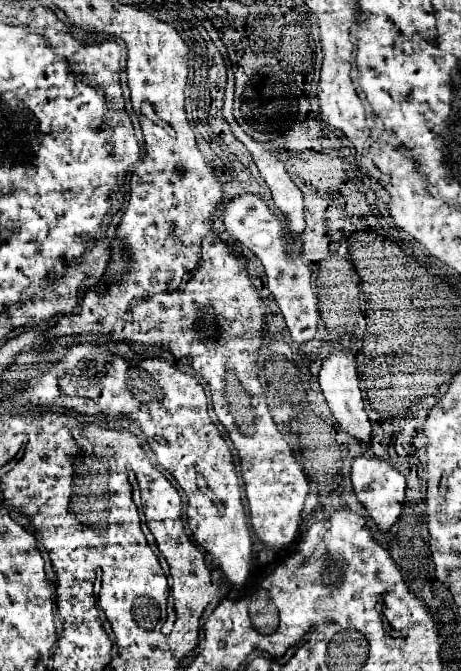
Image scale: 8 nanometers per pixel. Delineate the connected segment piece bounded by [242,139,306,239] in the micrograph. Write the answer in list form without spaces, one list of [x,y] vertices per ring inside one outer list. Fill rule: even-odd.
[[[252,139],[250,141],[242,141],[242,143],[246,143],[246,147],[250,147],[250,155],[254,155],[254,165],[258,167],[258,171],[264,171],[260,175],[266,181],[270,193],[272,193],[274,205],[286,217],[288,235],[292,239],[298,239],[304,233],[304,227],[306,227],[304,225],[304,207],[302,207],[300,189],[294,185],[294,181],[286,173],[284,163],[278,157],[270,155],[268,151],[264,151]]]

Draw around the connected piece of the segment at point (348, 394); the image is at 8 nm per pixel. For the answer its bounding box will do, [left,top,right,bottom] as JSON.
[318,349,372,445]

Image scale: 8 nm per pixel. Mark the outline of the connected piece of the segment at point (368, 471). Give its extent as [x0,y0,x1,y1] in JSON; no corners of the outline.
[352,455,406,533]

